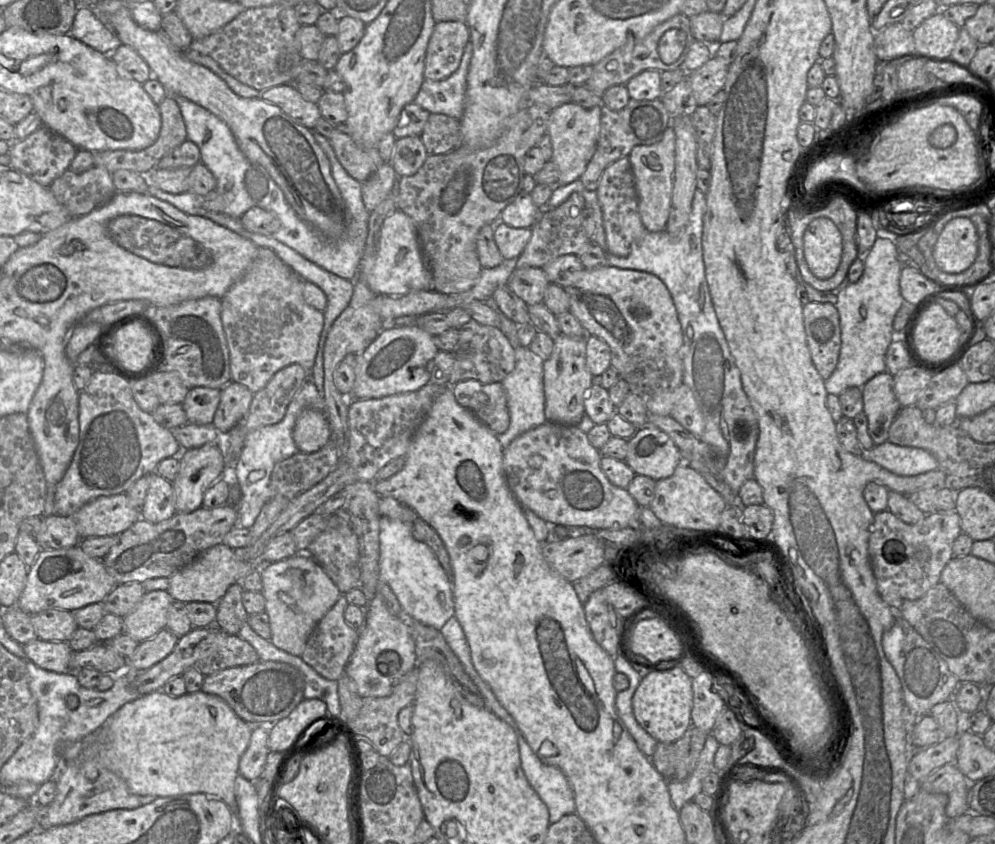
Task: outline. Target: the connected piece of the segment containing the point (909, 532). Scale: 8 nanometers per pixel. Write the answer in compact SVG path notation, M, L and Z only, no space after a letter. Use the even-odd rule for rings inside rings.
M889 510L874 514L868 540L868 552L881 598L894 611L904 603L921 598L940 582L941 572L953 558L952 547L962 533L956 510L926 514L922 521L908 524Z

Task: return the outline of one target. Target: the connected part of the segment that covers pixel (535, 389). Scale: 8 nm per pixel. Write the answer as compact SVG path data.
M500 313L498 329L506 336L515 352L515 368L507 375L501 384L507 398L507 408L510 423L504 433L497 435L497 439L504 449L514 438L520 434L546 422L544 415L544 385L543 385L543 361L529 350L528 347L519 345L517 338L517 324Z

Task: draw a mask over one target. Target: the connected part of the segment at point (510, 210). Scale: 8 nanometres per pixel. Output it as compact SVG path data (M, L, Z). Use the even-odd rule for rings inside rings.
M520 193L500 214L499 221L513 228L532 228L543 209L537 207L530 194Z

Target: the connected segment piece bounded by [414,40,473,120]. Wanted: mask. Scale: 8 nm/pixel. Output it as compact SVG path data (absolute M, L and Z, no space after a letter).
M469 40L458 69L444 80L425 79L414 103L431 114L444 114L460 120L464 112L467 74L472 55L473 47Z

